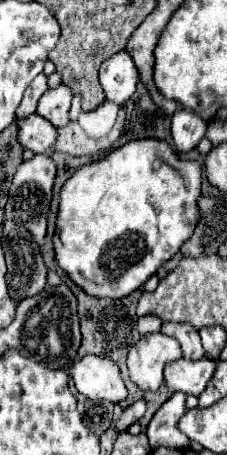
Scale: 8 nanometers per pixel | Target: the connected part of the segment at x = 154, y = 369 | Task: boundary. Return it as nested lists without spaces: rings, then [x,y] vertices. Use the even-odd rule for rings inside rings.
[[[162,333],[144,335],[128,351],[126,365],[130,371],[130,381],[142,391],[158,391],[158,387],[164,383],[164,365],[180,357],[182,351],[176,339]]]

